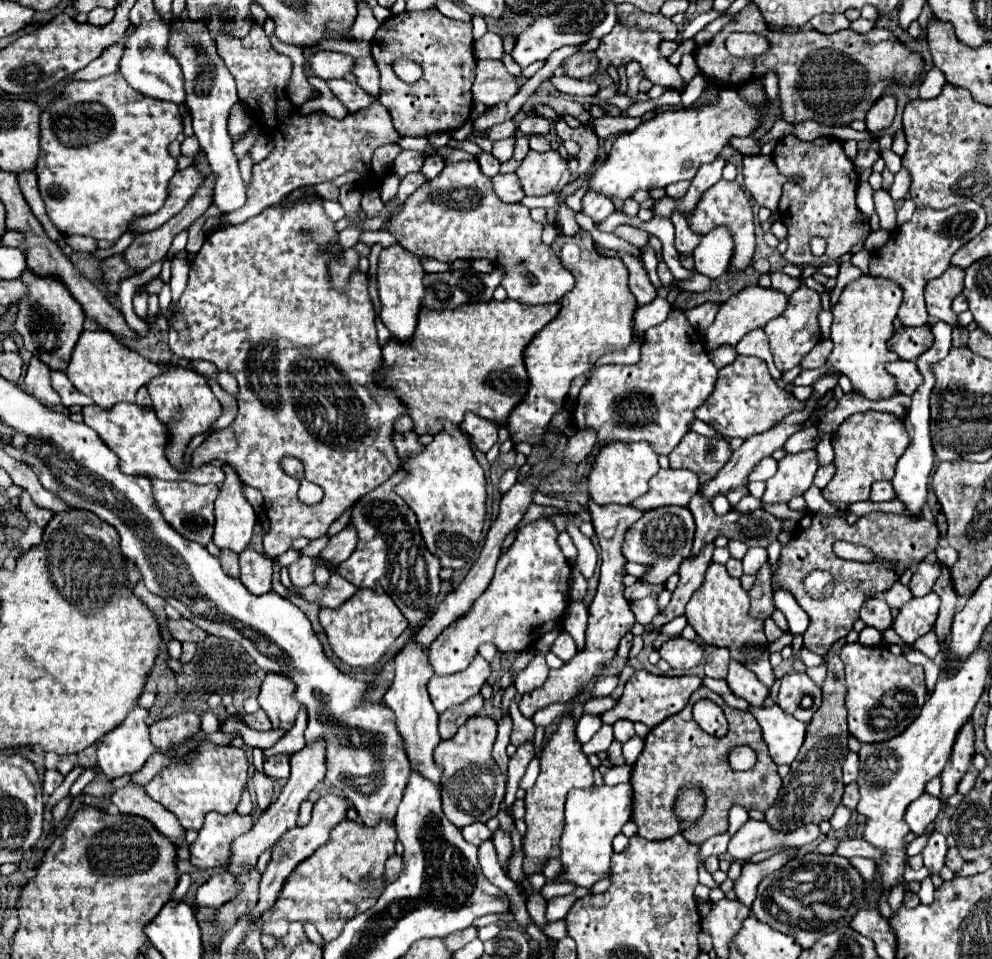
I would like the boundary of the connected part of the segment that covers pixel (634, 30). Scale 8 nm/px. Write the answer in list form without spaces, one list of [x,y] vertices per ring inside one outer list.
[[[618,22],[618,24],[614,26],[614,30],[600,40],[598,50],[594,52],[594,54],[596,54],[596,60],[598,60],[596,72],[598,72],[598,74],[606,74],[610,66],[614,66],[614,68],[618,70],[620,66],[626,66],[626,64],[630,64],[630,62],[638,62],[638,64],[642,66],[644,78],[648,78],[652,84],[660,84],[660,86],[668,86],[668,88],[678,90],[678,88],[682,86],[682,78],[680,78],[678,70],[660,54],[660,50],[658,50],[660,42],[662,42],[662,36],[660,36],[660,32],[654,30],[654,28],[624,26],[624,24]]]

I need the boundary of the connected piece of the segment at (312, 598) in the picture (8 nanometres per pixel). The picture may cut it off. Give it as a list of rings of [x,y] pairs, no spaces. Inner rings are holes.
[[[286,568],[280,572],[280,580],[282,580],[282,584],[284,584],[288,590],[300,594],[300,596],[302,596],[304,600],[308,600],[308,602],[318,604],[320,608],[338,608],[338,606],[342,606],[342,604],[356,592],[356,586],[352,586],[350,582],[344,582],[344,578],[340,578],[340,574],[336,574],[336,572],[332,572],[332,576],[330,576],[330,580],[328,580],[326,586],[296,588],[296,586],[290,582],[290,578],[288,578]]]

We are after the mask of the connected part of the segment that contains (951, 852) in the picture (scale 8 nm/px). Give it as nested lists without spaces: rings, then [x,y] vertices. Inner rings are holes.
[[[948,848],[948,854],[946,854],[946,866],[952,870],[952,872],[958,872],[960,866],[964,864],[964,858],[960,856],[960,852],[954,848]]]

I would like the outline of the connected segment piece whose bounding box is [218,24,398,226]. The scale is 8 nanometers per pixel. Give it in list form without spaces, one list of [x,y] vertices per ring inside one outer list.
[[[258,24],[252,26],[248,38],[220,38],[218,54],[236,80],[238,98],[258,116],[266,118],[266,134],[274,138],[276,144],[268,158],[254,164],[252,180],[246,186],[248,200],[240,210],[222,218],[224,226],[246,222],[268,206],[282,202],[284,196],[288,196],[292,190],[331,181],[336,176],[346,174],[348,170],[360,172],[360,186],[368,186],[372,176],[372,152],[378,146],[394,144],[398,140],[392,118],[388,112],[384,112],[384,106],[380,106],[378,100],[368,110],[358,112],[358,116],[350,114],[344,120],[336,120],[322,112],[302,118],[296,112],[298,108],[286,96],[286,86],[292,76],[292,60],[272,48],[268,36]]]

